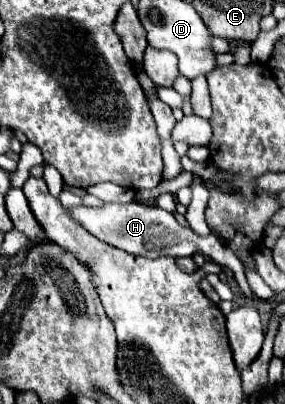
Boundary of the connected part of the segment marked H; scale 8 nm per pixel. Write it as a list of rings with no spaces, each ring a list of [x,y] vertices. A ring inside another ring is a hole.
[[[105,202],[101,208],[87,208],[87,206],[79,206],[79,208],[65,208],[69,212],[69,216],[73,220],[77,220],[79,224],[83,224],[83,228],[87,228],[87,232],[91,232],[93,236],[97,236],[99,240],[103,240],[109,246],[121,248],[129,254],[139,254],[139,256],[147,256],[147,258],[159,258],[159,256],[193,256],[197,250],[215,260],[219,266],[225,266],[233,272],[237,284],[241,286],[245,296],[253,296],[247,280],[245,280],[245,270],[241,260],[233,254],[233,250],[215,234],[209,236],[197,236],[191,228],[181,226],[175,216],[167,210],[161,208],[149,208],[141,202],[127,202],[127,204],[113,204],[113,202]]]

